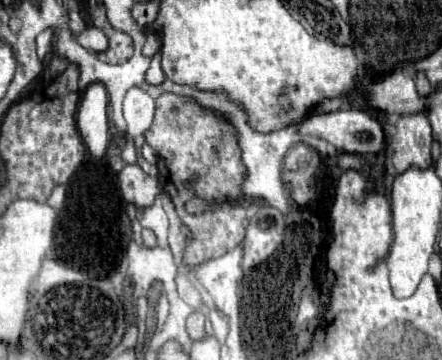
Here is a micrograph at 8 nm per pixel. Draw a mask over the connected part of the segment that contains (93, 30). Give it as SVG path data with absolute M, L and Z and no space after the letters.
M87 27L87 29L77 37L77 41L79 41L85 49L89 49L89 51L93 51L93 53L105 53L107 47L109 47L105 33L103 33L101 29L97 29L97 27Z

